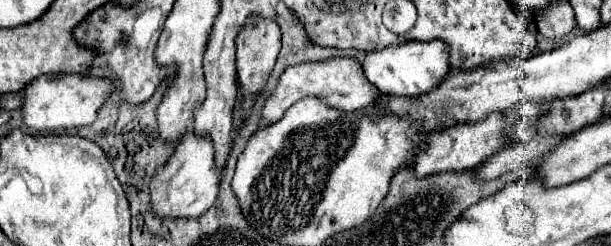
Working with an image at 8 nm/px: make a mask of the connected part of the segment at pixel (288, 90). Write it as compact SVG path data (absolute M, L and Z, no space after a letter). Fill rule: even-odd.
M332 57L328 61L318 61L318 63L300 63L300 65L288 67L282 73L276 91L268 97L264 105L266 123L280 121L288 107L312 95L326 99L332 107L338 107L344 111L356 111L356 109L364 109L368 103L372 103L372 99L376 99L376 87L372 87L372 83L364 79L362 63L354 57Z

